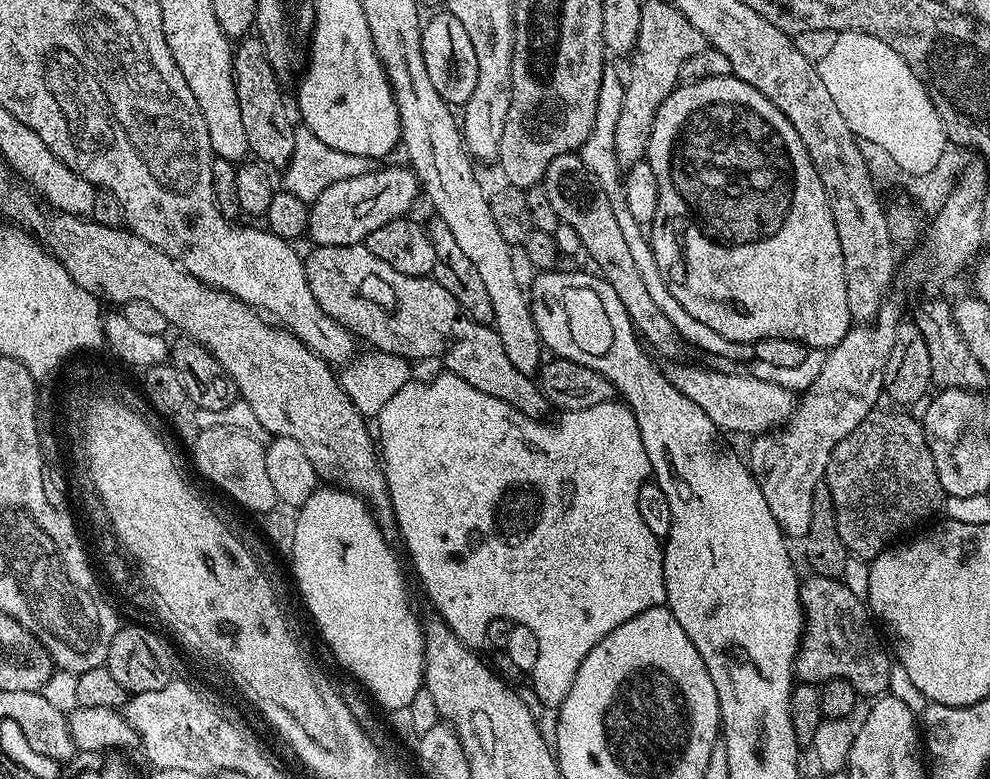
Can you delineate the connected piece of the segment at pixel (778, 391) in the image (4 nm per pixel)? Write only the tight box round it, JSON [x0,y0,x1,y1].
[666,362,794,438]

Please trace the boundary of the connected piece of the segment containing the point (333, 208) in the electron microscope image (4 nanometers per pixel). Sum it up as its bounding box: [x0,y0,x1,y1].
[306,166,422,246]

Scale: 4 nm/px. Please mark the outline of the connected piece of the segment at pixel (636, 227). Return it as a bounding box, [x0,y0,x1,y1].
[580,65,654,264]

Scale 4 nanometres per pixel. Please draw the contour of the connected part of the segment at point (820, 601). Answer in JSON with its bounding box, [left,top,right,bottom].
[794,574,894,698]

